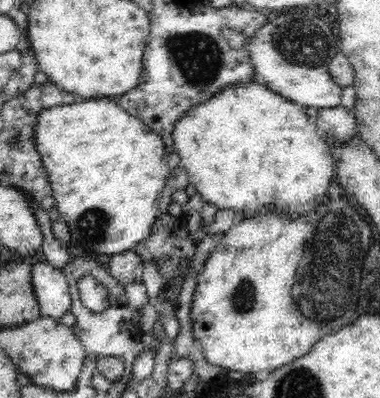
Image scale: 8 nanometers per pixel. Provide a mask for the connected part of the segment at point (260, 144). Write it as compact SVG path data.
M257 78L244 84L229 84L216 96L213 95L203 103L194 105L189 111L183 112L183 115L180 115L180 118L175 122L174 130L172 131L172 142L174 143L174 149L178 154L180 164L187 170L189 181L197 188L197 194L201 196L202 200L215 205L219 210L233 210L243 219L255 217L261 207L271 205L276 207L282 215L288 215L290 219L299 219L299 217L303 217L301 213L307 213L307 211L315 209L317 199L321 199L323 195L328 194L330 183L334 181L335 177L336 165L333 163L329 146L318 134L316 126L309 122L305 109L285 99L277 92L271 91L267 84Z

